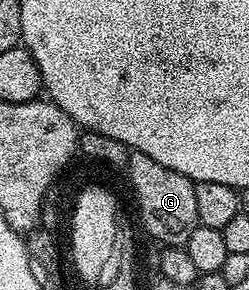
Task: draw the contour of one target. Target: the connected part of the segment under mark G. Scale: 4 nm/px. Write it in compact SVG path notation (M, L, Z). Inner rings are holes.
M138 150L130 153L127 173L146 232L155 241L161 242L162 247L184 246L191 232L199 225L195 212L195 184L187 176L171 168L163 168L159 160L151 160L151 156L143 156L143 152Z

